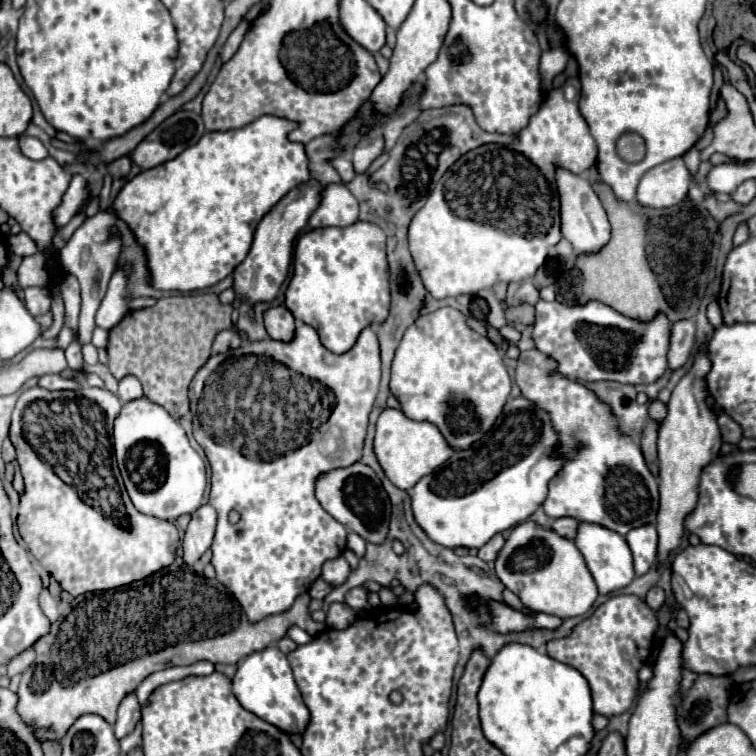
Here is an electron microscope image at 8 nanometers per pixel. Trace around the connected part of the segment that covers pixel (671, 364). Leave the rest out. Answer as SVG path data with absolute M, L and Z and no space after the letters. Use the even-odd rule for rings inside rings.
M694 320L674 322L672 334L670 334L668 368L672 368L672 370L682 368L692 354L694 342L696 342L696 324L694 324Z

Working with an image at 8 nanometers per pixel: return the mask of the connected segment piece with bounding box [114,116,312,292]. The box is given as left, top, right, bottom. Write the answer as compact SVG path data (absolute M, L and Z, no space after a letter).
M260 116L238 130L206 132L180 156L140 172L120 190L114 208L144 244L154 288L178 292L206 290L234 272L246 258L262 216L266 216L292 188L312 180L304 144L288 140L288 134L294 128L298 128L298 122L278 116Z

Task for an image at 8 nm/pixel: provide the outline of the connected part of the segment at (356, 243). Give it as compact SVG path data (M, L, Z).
M358 220L344 228L316 228L302 234L294 250L294 274L284 306L296 320L314 328L330 352L348 352L362 328L388 316L390 288L384 232L376 224Z

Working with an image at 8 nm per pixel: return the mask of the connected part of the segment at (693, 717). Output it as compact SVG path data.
M698 676L694 686L684 692L678 708L678 724L682 740L690 742L702 732L726 722L726 706L730 696L728 676Z

